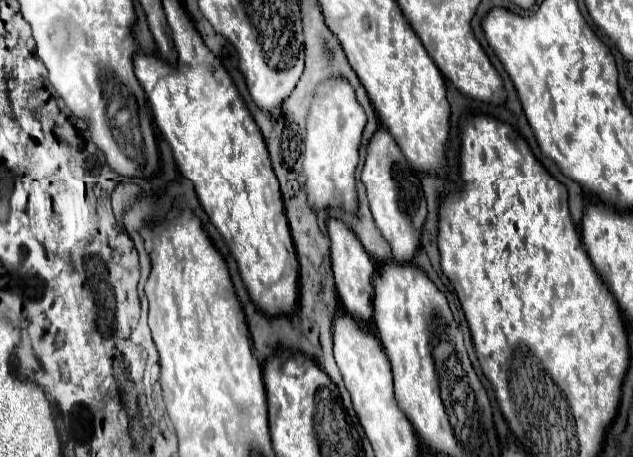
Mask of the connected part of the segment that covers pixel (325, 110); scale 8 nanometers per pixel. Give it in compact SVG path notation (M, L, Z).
M334 76L316 84L306 114L304 150L300 154L304 190L314 212L322 208L344 208L348 214L354 214L358 210L354 170L358 164L358 148L362 142L364 126L366 114L346 78Z

